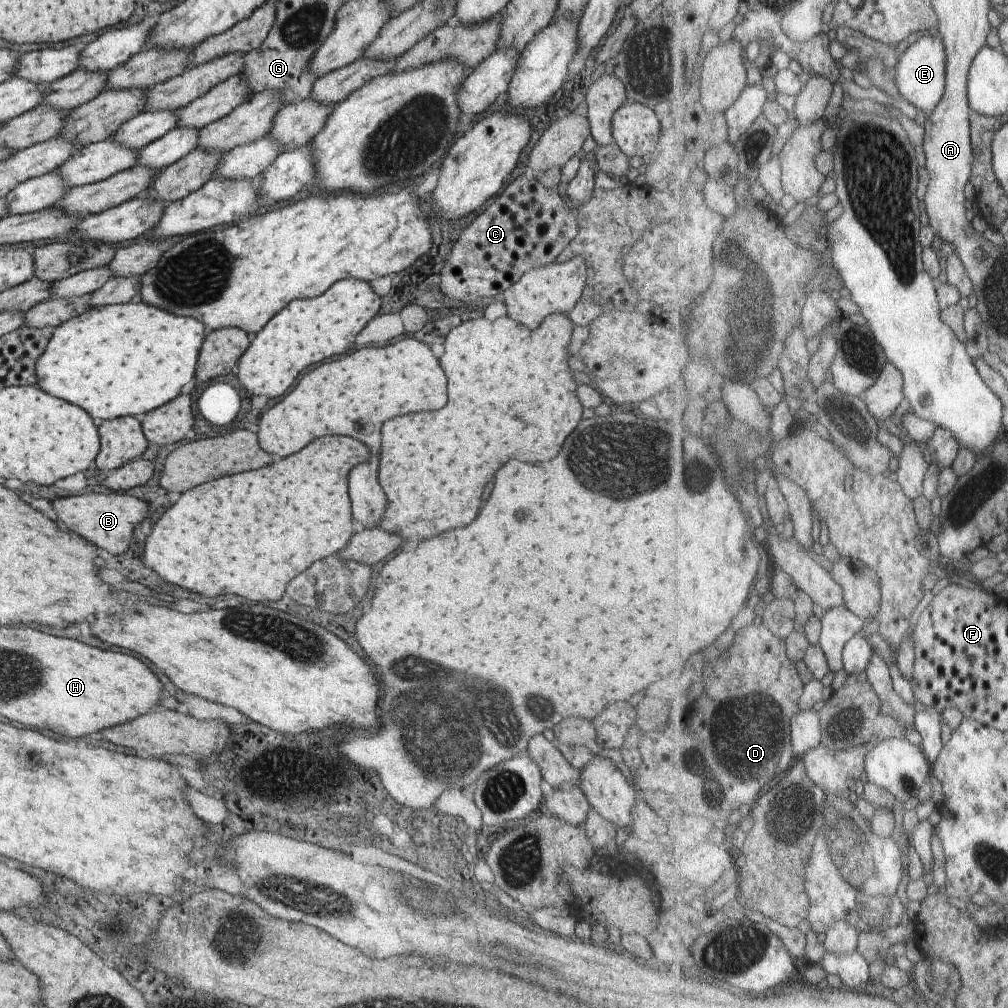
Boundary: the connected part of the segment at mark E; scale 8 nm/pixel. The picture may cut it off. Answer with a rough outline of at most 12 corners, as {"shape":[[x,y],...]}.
{"shape":[[926,33],[895,70],[905,98],[927,115],[948,88],[943,36]]}

